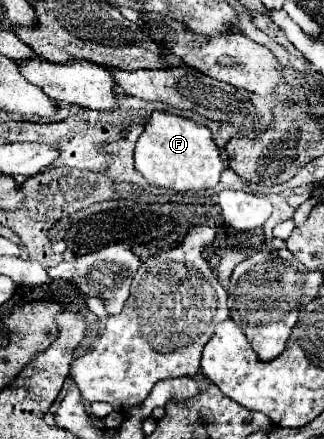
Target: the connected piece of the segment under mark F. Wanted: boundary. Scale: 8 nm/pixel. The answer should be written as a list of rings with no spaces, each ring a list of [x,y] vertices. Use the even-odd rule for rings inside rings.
[[[154,111],[144,125],[144,133],[136,143],[136,169],[148,183],[174,191],[210,189],[220,181],[220,173],[226,169],[226,161],[216,147],[212,133],[206,125],[192,119],[172,115],[166,111]]]

